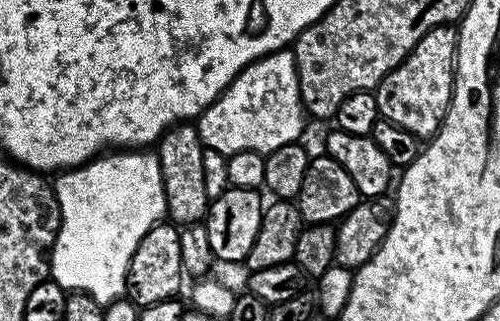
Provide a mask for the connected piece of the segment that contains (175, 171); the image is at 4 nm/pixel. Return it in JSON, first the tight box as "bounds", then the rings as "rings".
{"bounds":[156,122,212,226],"rings":[[[183,122],[171,128],[157,145],[156,155],[162,171],[169,219],[178,226],[194,224],[197,220],[198,223],[205,221],[212,196],[206,193],[207,153],[203,149],[197,127],[193,123]]]}

